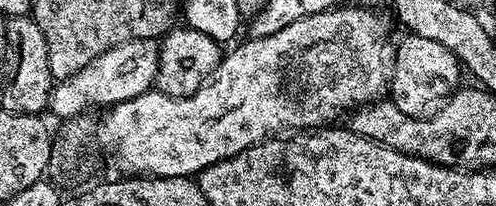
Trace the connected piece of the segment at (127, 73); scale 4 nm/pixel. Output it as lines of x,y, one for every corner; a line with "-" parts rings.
130,40
121,42
105,54
93,58
89,66
77,70
67,80
58,81
51,90
50,115
59,116
60,121
90,113
90,108
106,110
129,98
152,91
155,75
159,69
159,44
155,40

